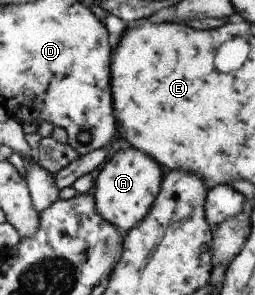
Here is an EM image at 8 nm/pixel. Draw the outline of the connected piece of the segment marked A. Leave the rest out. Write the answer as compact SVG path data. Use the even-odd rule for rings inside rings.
M122 142L117 152L96 173L94 198L99 215L107 223L113 224L125 238L125 234L147 215L154 197L158 194L165 170L156 164L154 158L146 156L127 143Z

